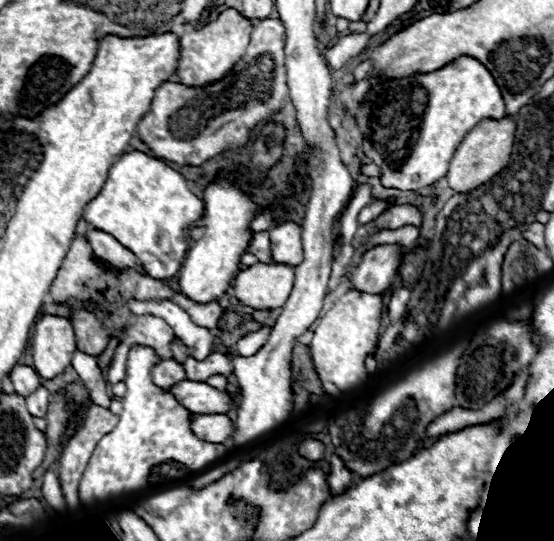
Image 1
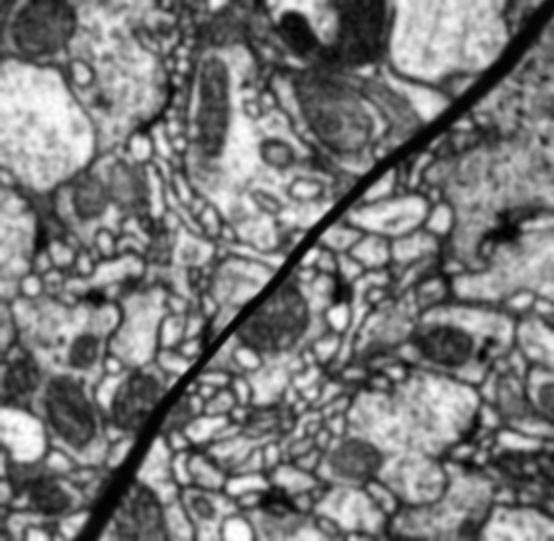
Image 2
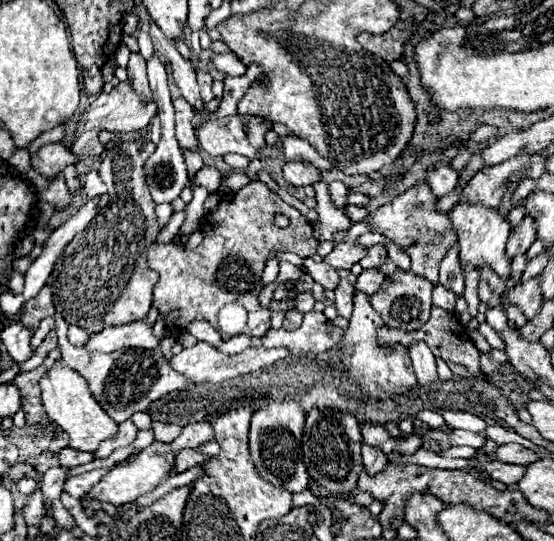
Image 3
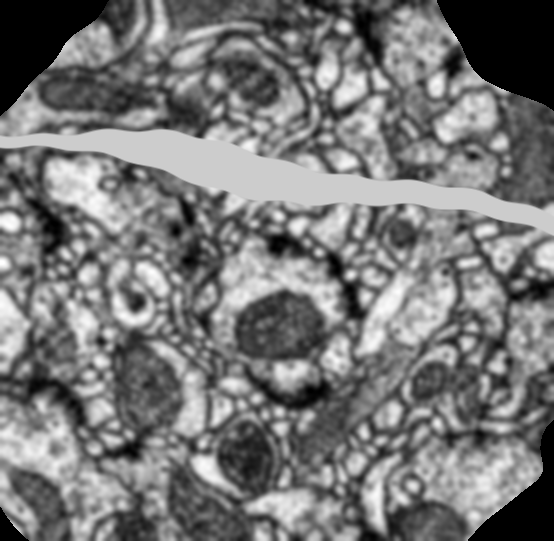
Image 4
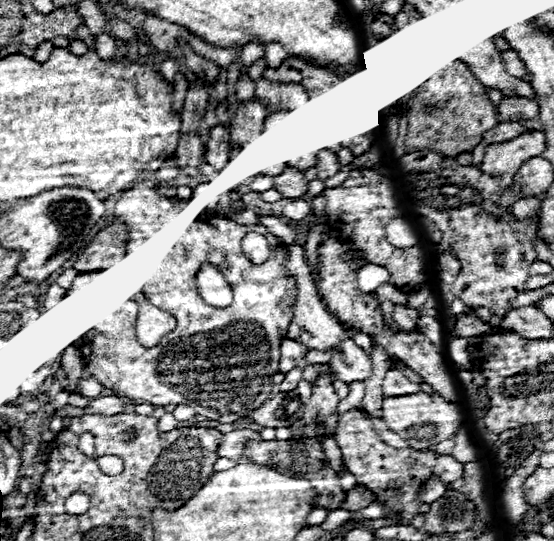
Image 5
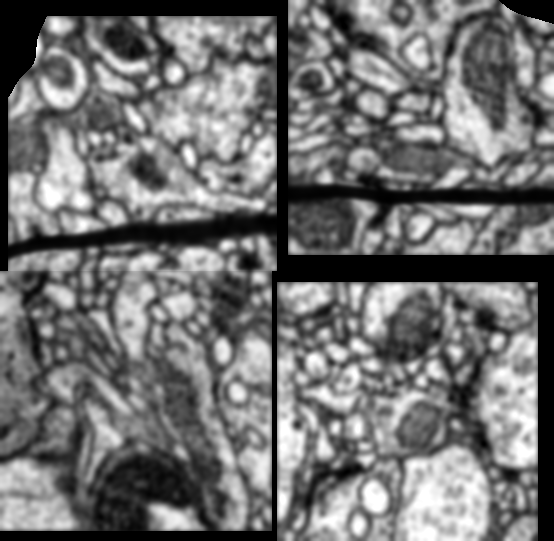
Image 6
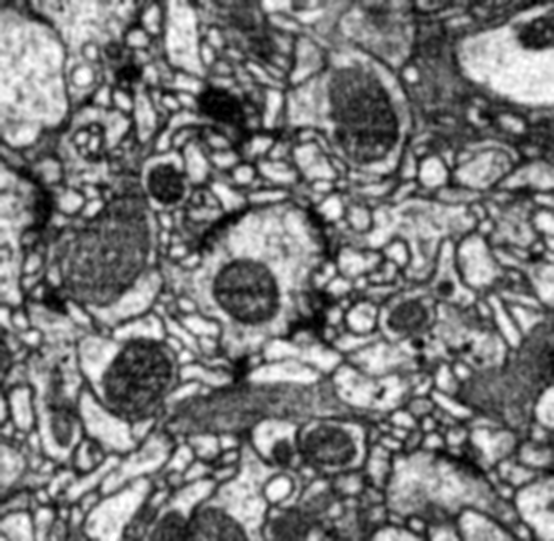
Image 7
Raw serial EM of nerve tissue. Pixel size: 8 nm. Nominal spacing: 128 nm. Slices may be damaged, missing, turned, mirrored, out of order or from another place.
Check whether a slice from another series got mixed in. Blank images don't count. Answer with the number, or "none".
1

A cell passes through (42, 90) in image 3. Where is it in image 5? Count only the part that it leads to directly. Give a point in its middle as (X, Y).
(243, 517)

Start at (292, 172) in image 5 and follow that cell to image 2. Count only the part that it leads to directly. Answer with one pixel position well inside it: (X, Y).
(337, 236)

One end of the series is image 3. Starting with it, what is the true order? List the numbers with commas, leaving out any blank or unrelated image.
3, 7, 4, 6, 2, 5

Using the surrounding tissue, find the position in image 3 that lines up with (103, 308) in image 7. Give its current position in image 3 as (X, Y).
(97, 323)

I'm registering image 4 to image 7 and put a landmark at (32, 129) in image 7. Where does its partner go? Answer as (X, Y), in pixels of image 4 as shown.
(0, 343)

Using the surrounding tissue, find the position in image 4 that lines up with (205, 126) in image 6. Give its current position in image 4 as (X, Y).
(473, 290)

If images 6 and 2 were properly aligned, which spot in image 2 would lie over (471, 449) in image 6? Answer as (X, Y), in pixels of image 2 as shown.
(27, 178)

